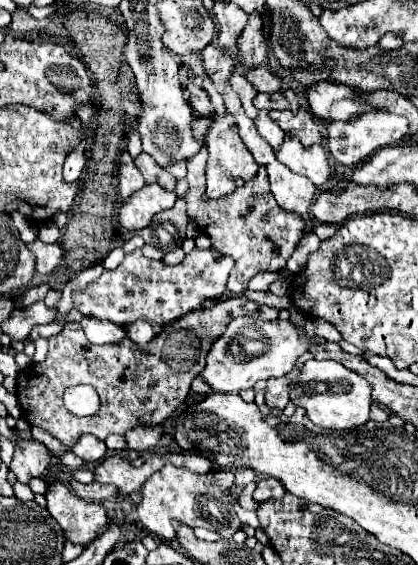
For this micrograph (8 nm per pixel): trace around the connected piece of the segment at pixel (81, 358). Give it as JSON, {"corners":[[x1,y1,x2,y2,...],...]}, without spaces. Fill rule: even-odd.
{"corners":[[247,296,221,300,213,308,189,312,177,320,177,324,173,322,169,328,163,328,143,352,137,352,129,338,119,346,95,346,85,338,79,322,67,322,63,332,49,338,45,362,31,362,17,376,17,398,23,418,31,426,55,436,65,446,73,446,83,434,93,434,105,440,109,434,125,434,139,424,159,424,187,398,193,378,205,366,205,356,211,344,237,316,271,322,277,320,279,310,255,304,247,300],[75,384,91,384,97,390,101,398,97,414,81,418,63,406,65,390]]}

